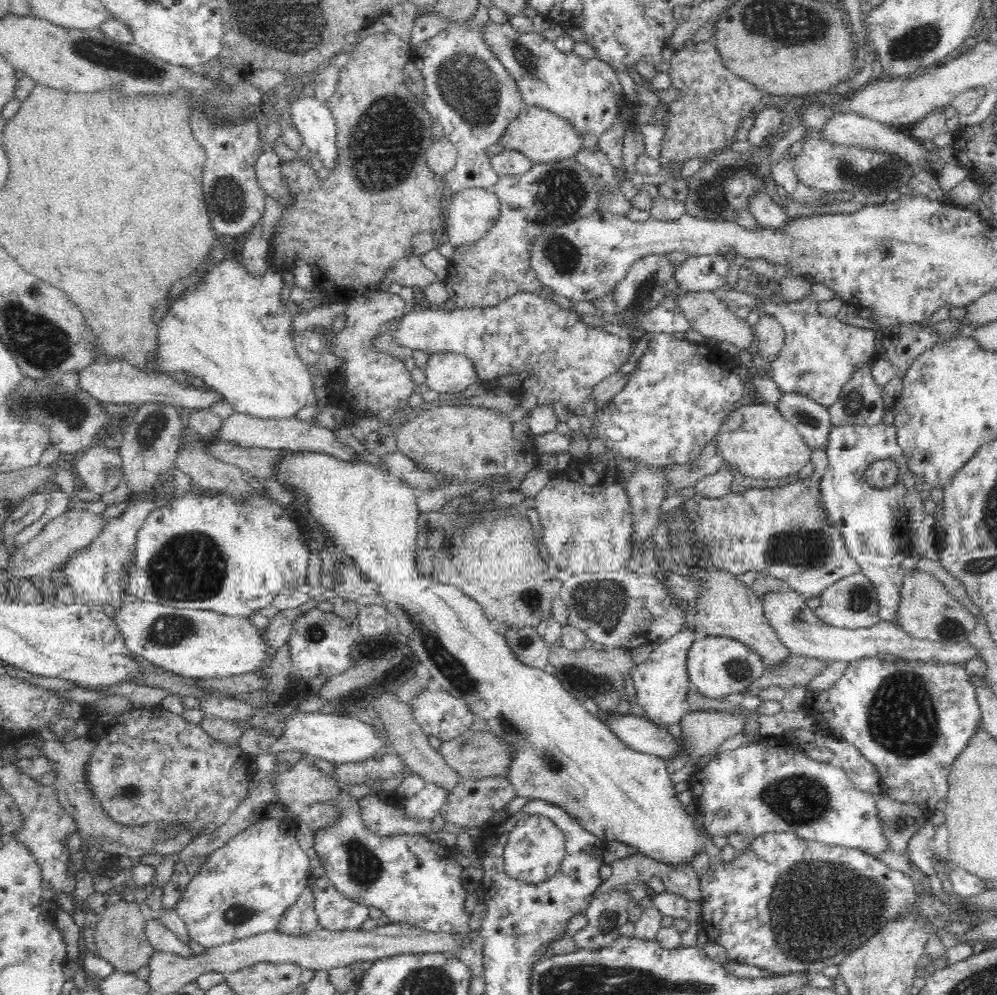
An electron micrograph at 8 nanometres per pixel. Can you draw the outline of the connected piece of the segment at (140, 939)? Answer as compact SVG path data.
M119 900L108 906L100 914L100 922L96 925L94 940L98 955L114 965L116 971L134 973L140 968L148 966L149 958L155 953L155 948L148 942L146 936L147 921L140 912L136 902Z

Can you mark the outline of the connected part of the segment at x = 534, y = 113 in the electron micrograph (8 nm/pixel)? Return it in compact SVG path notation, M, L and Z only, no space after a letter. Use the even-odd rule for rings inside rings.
M525 106L522 112L512 119L502 138L506 149L518 150L532 164L562 162L575 157L583 149L582 142L582 133L570 121L541 106Z

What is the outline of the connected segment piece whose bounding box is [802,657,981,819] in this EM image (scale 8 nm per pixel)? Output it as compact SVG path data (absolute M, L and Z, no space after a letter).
M860 658L846 666L846 672L828 690L808 690L802 710L816 720L818 731L825 730L860 749L873 762L884 792L894 800L914 803L929 815L948 794L948 774L952 761L968 744L981 720L976 686L966 674L965 664L922 662L912 658Z

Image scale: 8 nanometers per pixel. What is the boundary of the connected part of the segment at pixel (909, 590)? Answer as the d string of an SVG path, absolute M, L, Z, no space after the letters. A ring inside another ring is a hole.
M918 568L916 572L906 572L901 592L898 626L911 636L934 642L965 642L975 630L977 621L974 615L960 599L952 596L944 583L932 573Z

